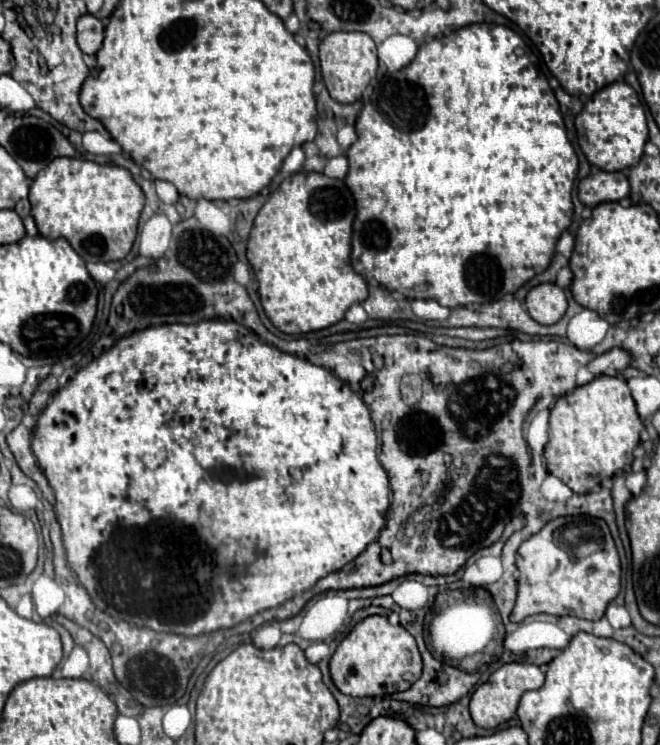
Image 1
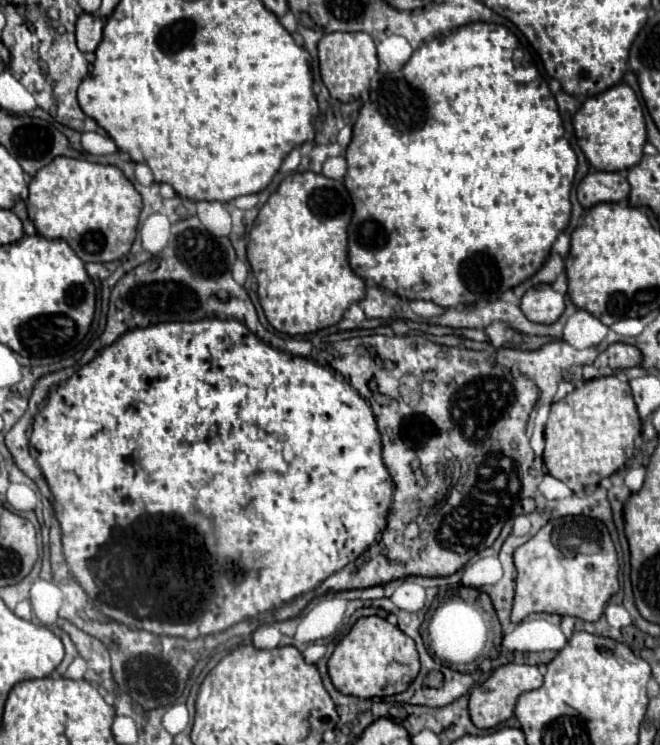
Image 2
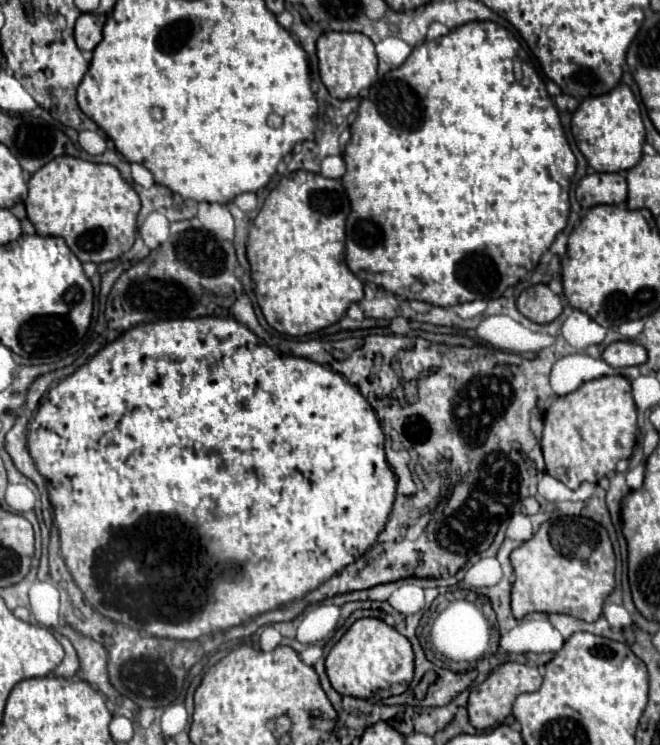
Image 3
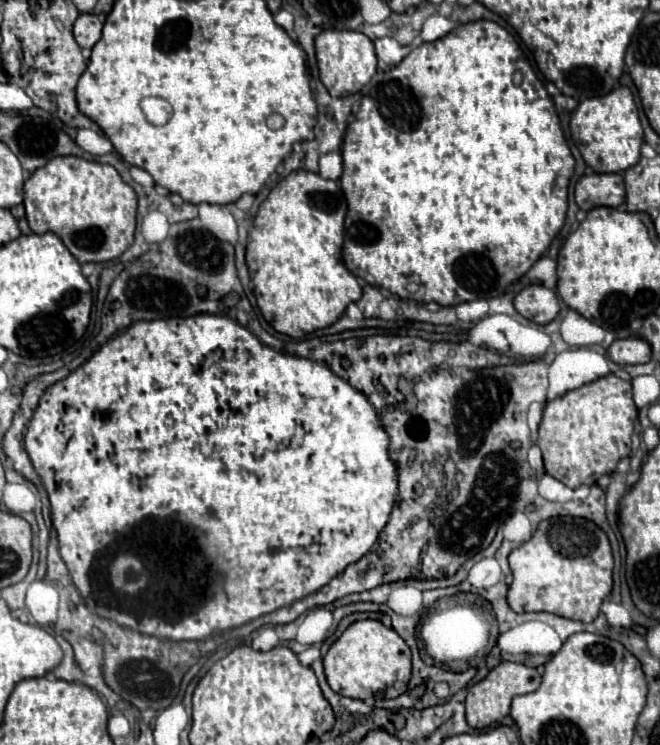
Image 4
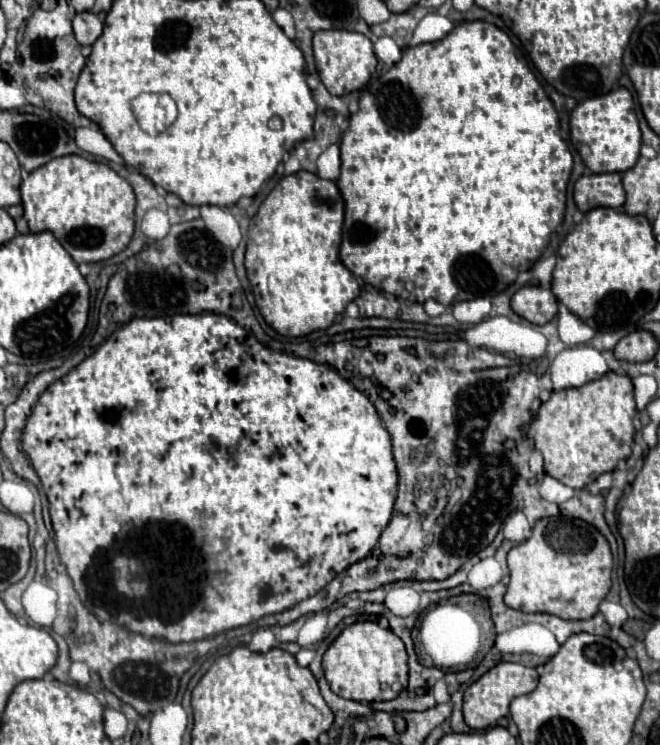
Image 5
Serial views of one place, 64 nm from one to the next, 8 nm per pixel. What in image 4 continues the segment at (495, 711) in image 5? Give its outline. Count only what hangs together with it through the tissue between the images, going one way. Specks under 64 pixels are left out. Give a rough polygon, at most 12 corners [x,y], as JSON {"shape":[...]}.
{"shape":[[500,662],[468,688],[466,722],[488,728],[510,714],[514,696],[534,692],[540,674]]}

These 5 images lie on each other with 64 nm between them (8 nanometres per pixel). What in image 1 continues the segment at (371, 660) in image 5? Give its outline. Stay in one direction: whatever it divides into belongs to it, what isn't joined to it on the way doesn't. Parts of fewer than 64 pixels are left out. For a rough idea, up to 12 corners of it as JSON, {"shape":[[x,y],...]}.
{"shape":[[368,616],[330,676],[348,696],[390,696],[422,672],[416,640]]}

